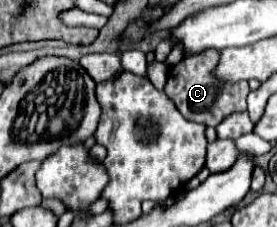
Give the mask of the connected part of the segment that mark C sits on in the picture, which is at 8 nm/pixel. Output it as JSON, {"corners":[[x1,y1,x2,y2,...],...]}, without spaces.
{"corners":[[205,50,203,54,187,56,177,66,169,68,165,92,175,102,179,112,191,122,199,122,205,126,217,126,229,114,247,110,245,98,249,94,249,84,245,80,235,82,235,84,227,84,227,82,215,78,213,72,215,72,217,64,219,64,219,52,217,50]]}

